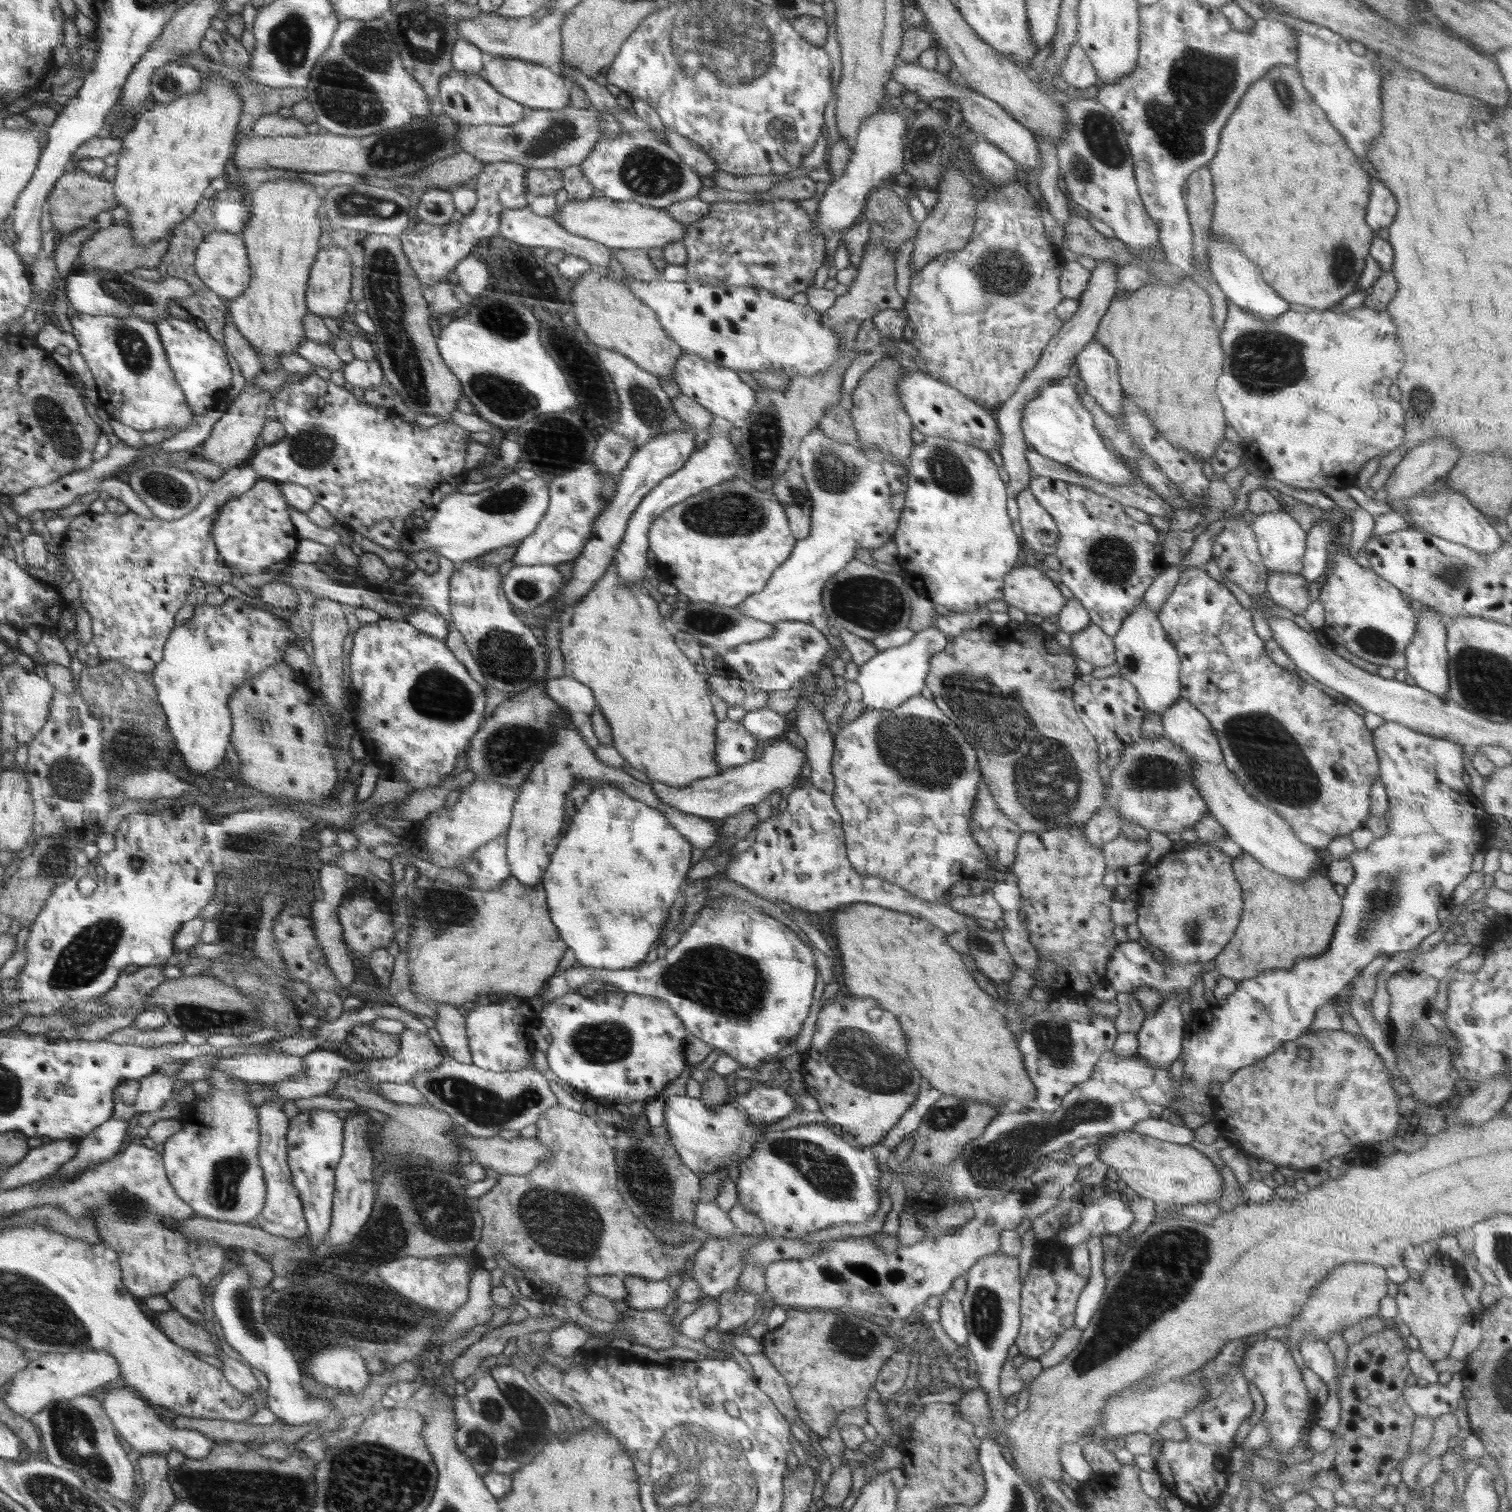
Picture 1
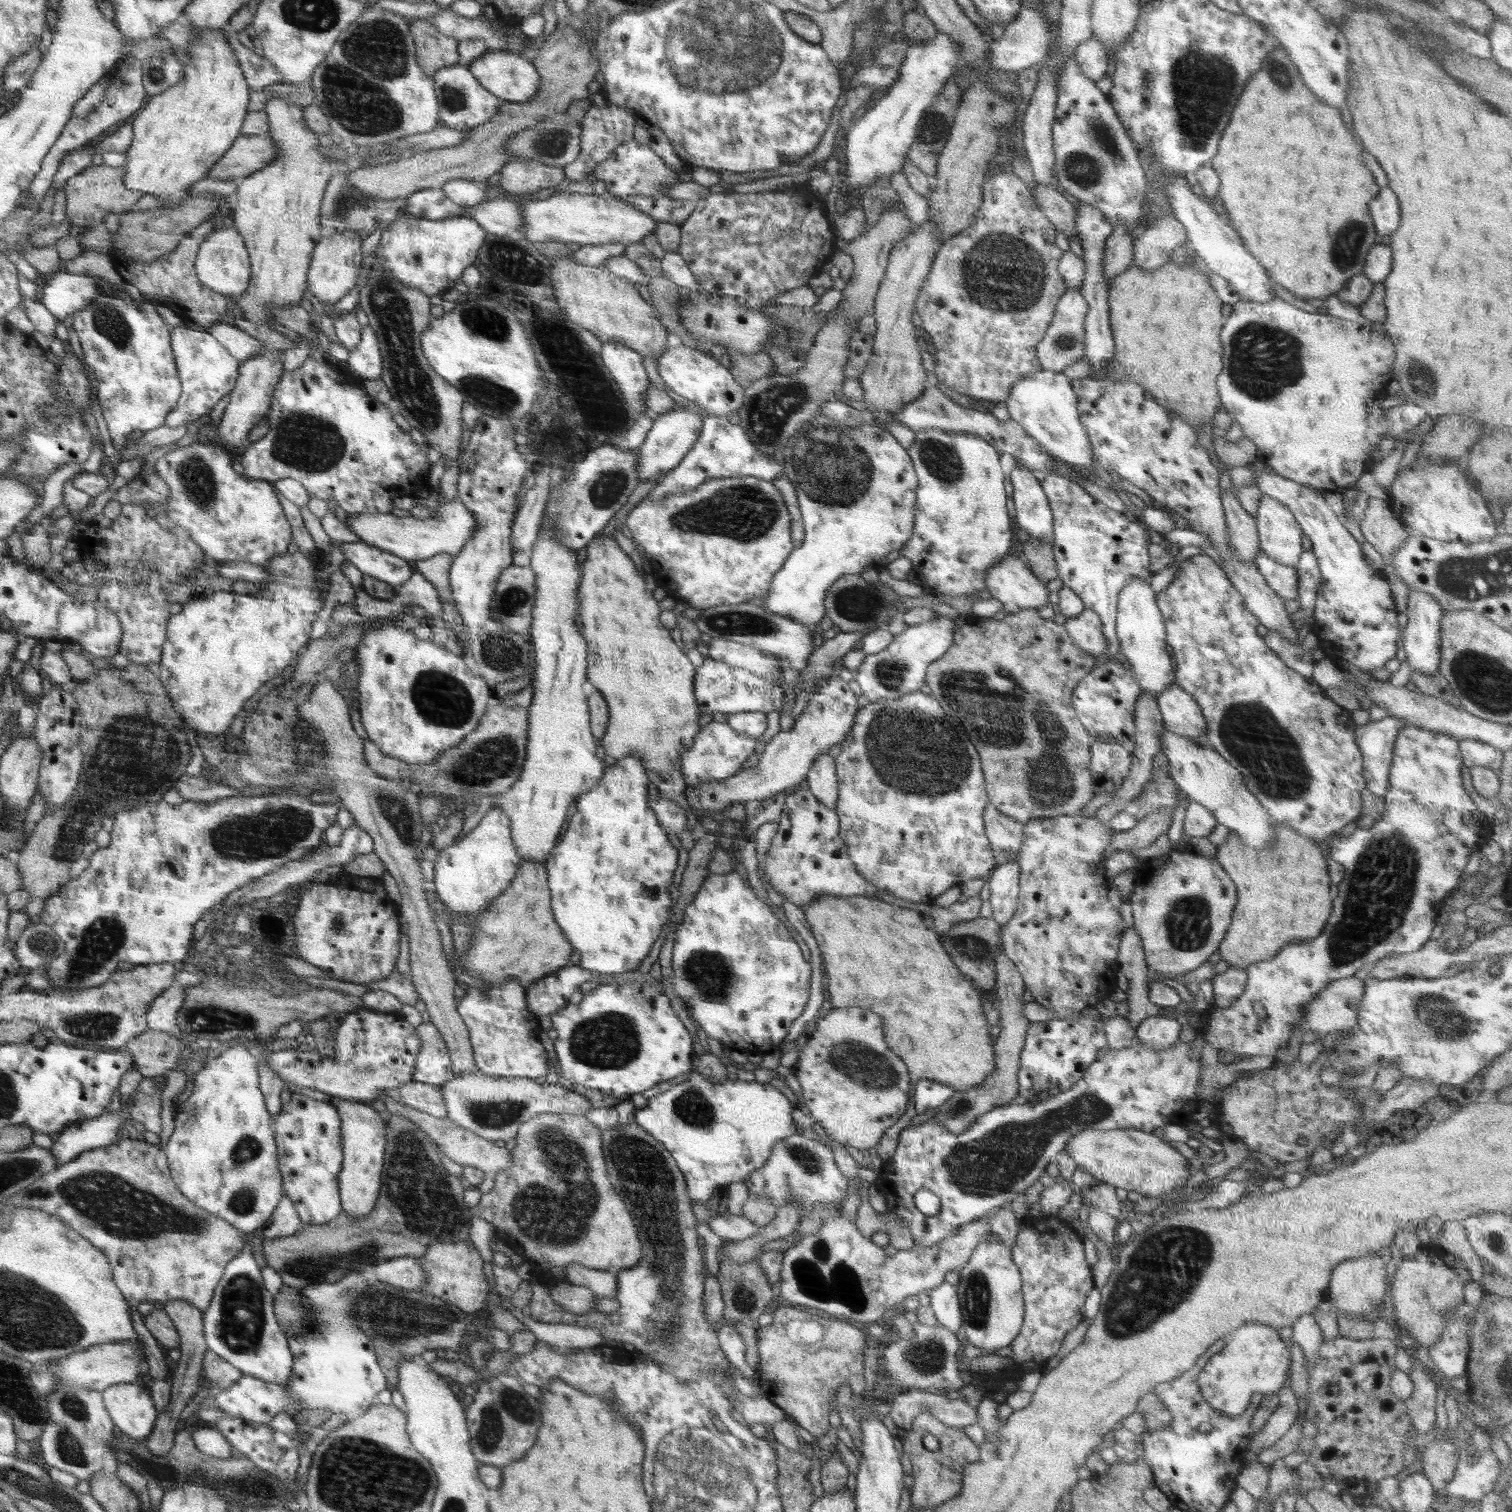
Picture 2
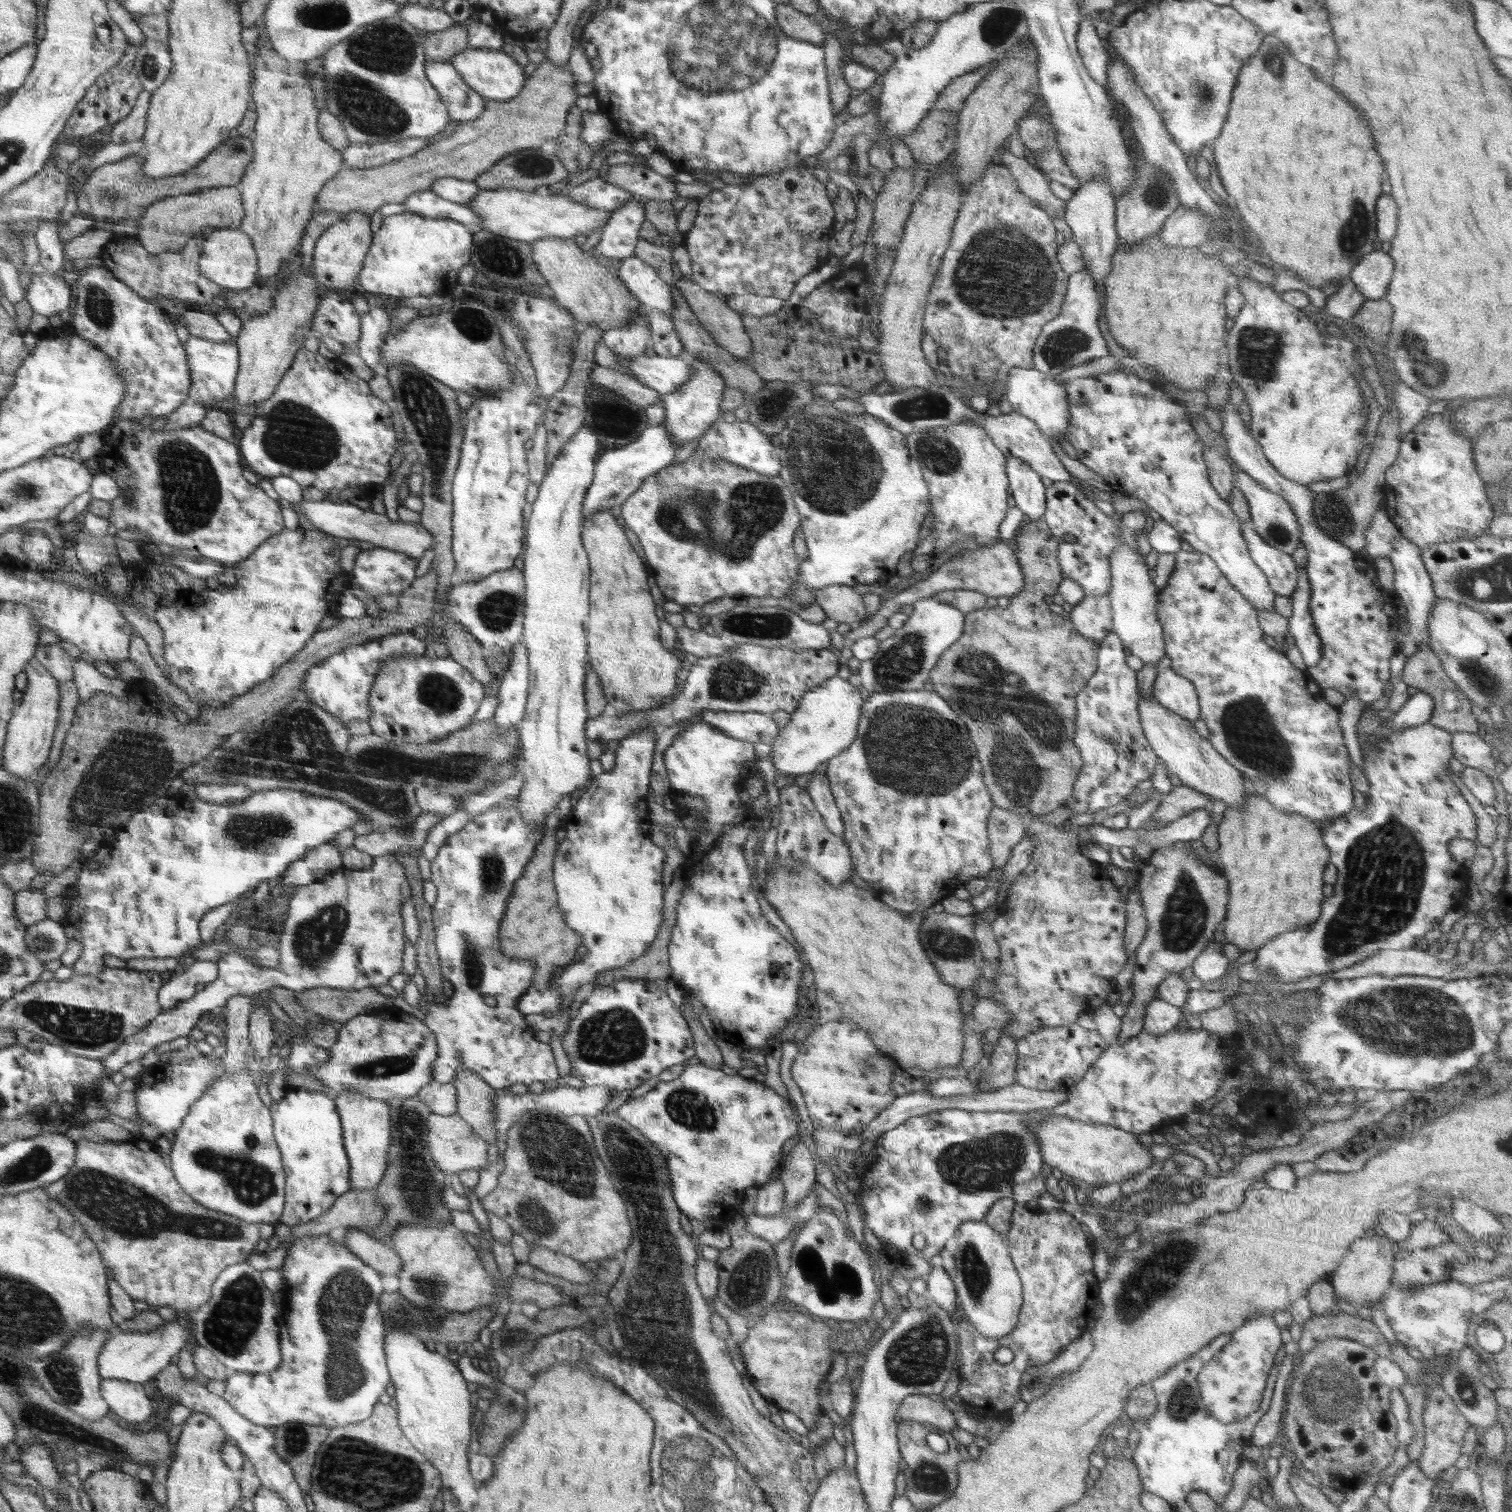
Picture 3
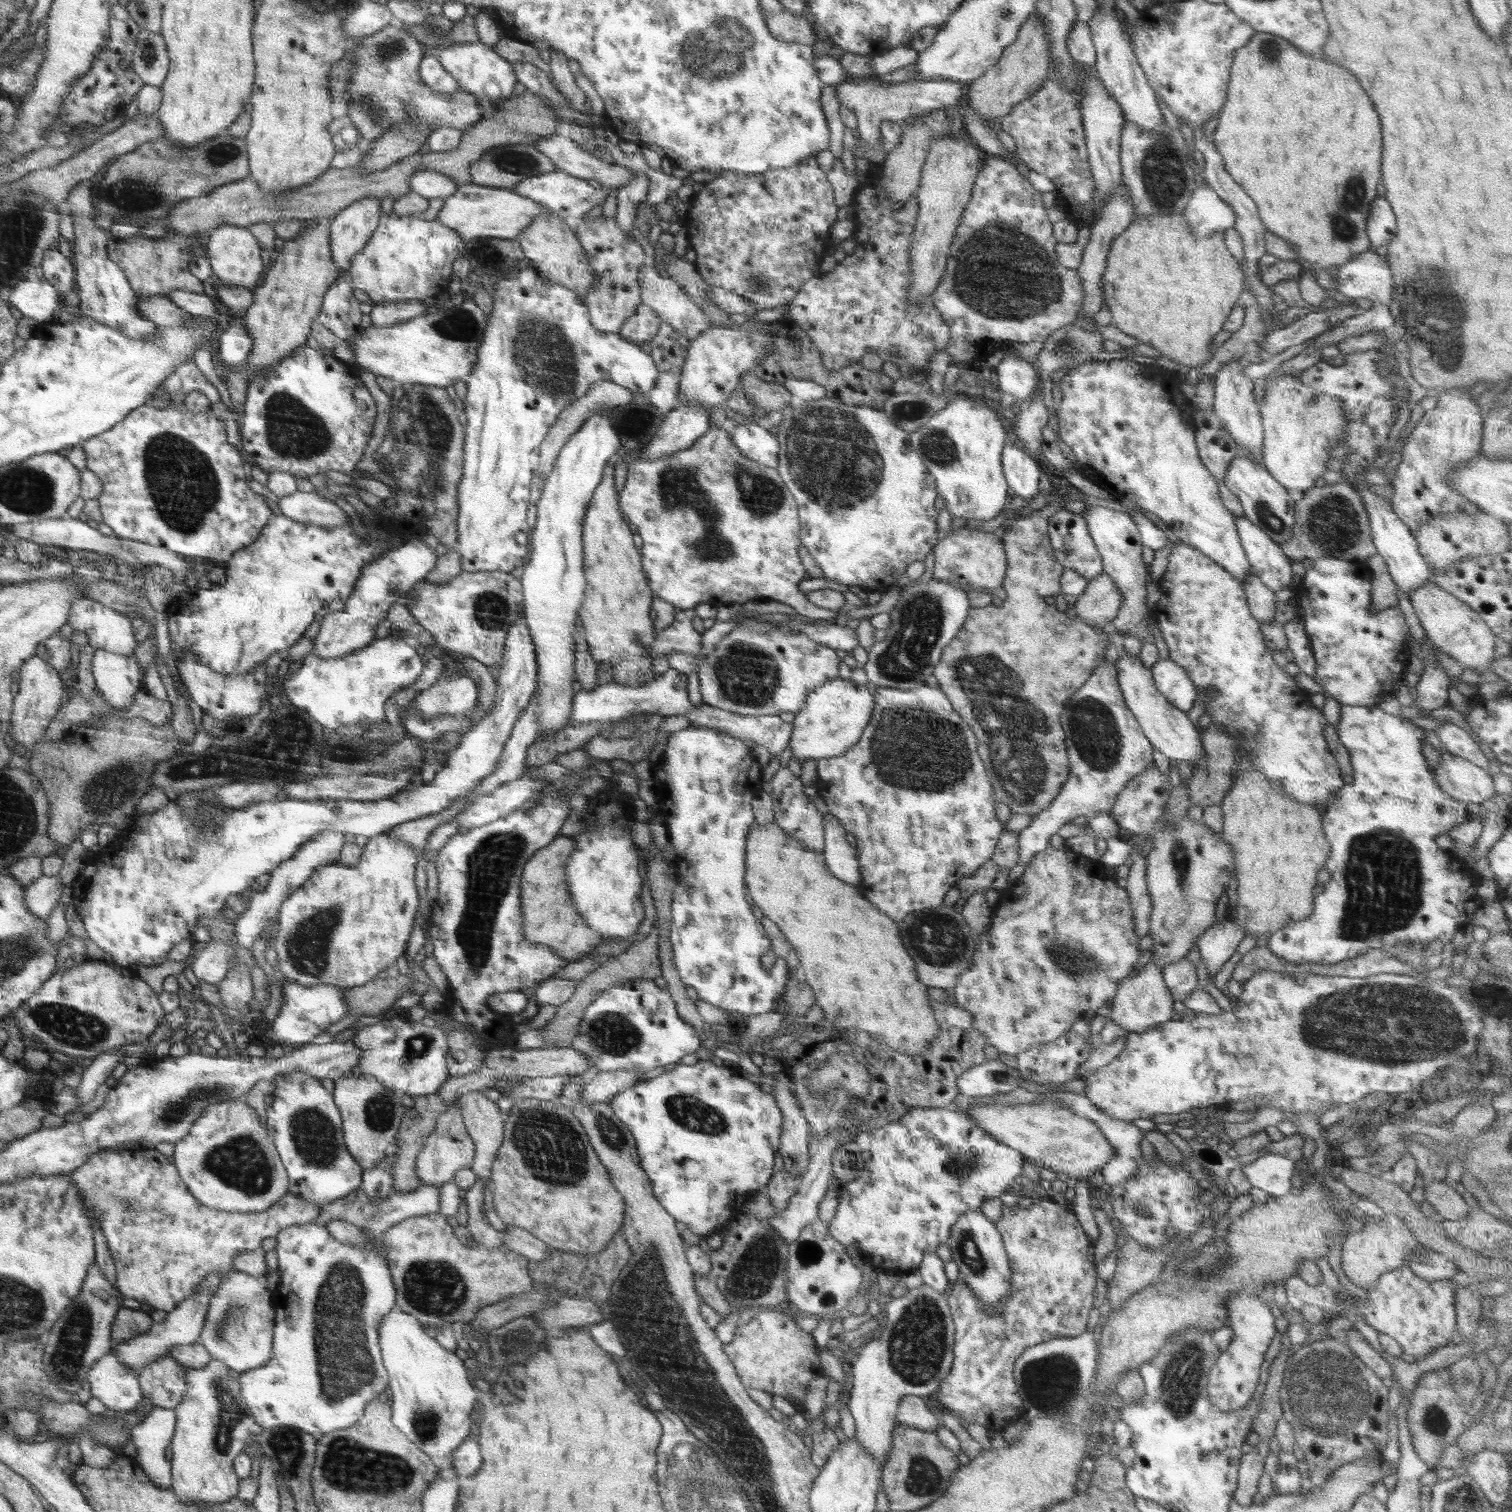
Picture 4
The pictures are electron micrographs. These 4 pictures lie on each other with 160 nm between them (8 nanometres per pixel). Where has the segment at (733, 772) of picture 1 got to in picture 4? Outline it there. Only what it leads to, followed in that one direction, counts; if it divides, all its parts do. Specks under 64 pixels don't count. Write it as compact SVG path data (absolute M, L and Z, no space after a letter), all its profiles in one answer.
M840 676L809 692L805 707L795 713L792 722L789 746L793 750L793 757L802 763L805 758L818 760L844 754L860 740L874 708L874 697L874 692L865 685Z

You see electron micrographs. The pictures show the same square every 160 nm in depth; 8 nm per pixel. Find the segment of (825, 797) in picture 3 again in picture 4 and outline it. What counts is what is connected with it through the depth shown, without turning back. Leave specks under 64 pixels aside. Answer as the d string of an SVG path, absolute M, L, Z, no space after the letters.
M830 812L823 816L825 847L822 852L828 871L840 881L861 884L856 850L847 841L847 832Z

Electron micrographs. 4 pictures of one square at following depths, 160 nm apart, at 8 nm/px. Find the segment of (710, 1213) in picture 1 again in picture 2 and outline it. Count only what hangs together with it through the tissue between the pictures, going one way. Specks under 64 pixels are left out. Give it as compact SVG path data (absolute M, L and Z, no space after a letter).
M728 1211L722 1215L714 1215L709 1227L722 1239L746 1240L760 1232L761 1227L755 1225L748 1217L736 1215Z

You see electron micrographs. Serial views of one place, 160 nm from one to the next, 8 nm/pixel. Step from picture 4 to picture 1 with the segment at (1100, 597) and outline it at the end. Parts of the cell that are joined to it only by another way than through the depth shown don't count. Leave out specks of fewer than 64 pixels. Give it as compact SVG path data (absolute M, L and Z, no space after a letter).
M1092 622L1071 634L1071 648L1080 659L1090 662L1095 668L1110 666L1116 660L1112 637Z

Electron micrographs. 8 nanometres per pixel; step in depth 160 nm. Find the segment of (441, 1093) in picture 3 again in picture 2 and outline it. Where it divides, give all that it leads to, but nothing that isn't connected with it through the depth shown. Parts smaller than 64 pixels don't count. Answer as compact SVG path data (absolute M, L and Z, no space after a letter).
M412 1082L408 1083L394 1093L402 1103L422 1112L431 1114L436 1118L447 1116L446 1105L440 1089L432 1084Z

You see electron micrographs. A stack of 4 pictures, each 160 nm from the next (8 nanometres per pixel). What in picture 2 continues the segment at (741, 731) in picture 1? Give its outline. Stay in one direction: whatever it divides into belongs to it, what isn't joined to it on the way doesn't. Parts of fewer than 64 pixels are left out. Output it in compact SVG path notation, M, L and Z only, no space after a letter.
M726 721L709 722L699 730L690 750L683 752L682 769L687 787L736 774L742 769L742 762L755 751L756 741L755 738L736 732Z

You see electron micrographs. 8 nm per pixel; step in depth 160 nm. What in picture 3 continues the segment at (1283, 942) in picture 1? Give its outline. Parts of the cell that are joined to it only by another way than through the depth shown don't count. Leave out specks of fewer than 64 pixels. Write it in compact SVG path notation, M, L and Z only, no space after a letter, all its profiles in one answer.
M1250 789L1244 812L1227 809L1219 824L1218 860L1229 882L1229 901L1224 922L1226 941L1245 952L1258 949L1276 936L1308 928L1319 918L1322 894L1322 874L1329 864L1330 852L1323 842L1322 827L1310 823L1303 815L1278 812L1265 798Z

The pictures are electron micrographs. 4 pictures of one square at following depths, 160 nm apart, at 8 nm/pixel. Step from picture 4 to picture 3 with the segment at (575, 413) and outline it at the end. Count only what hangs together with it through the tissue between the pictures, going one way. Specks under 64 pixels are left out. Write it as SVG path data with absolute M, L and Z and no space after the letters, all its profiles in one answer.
M596 365L591 372L590 380L592 380L594 386L600 385L608 388L608 390L619 394L638 406L647 407L663 400L660 393L646 387L640 381L622 371Z

